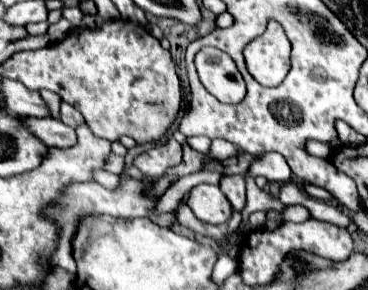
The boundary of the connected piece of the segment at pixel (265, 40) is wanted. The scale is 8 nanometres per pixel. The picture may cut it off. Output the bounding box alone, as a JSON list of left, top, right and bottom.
[244,21,290,85]

